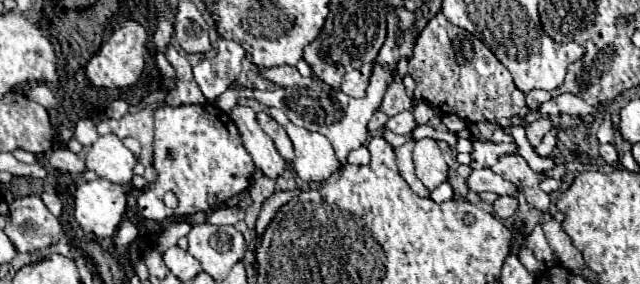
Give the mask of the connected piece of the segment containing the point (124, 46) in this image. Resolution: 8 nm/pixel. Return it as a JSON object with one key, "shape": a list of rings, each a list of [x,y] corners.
{"shape":[[[127,20],[89,60],[87,64],[89,80],[95,86],[105,86],[105,88],[123,88],[123,86],[135,84],[145,66],[145,50],[147,50],[145,44],[147,44],[145,28],[139,26],[139,23],[134,20]]]}

